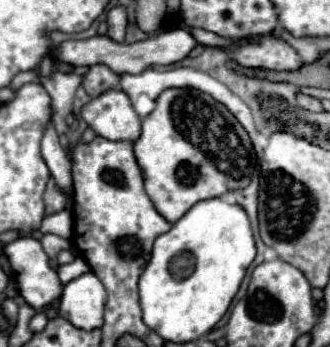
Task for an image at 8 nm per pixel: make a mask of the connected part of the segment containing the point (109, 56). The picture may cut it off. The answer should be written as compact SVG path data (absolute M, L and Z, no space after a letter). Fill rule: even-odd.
M181 28L161 32L157 36L149 36L141 42L133 42L133 44L113 42L107 36L93 36L89 40L67 40L67 42L63 42L61 46L55 48L55 58L63 60L67 64L73 64L73 66L107 64L117 74L125 74L125 72L127 74L141 74L149 66L165 66L165 64L173 64L173 62L183 60L193 50L195 44L197 44L195 38Z

